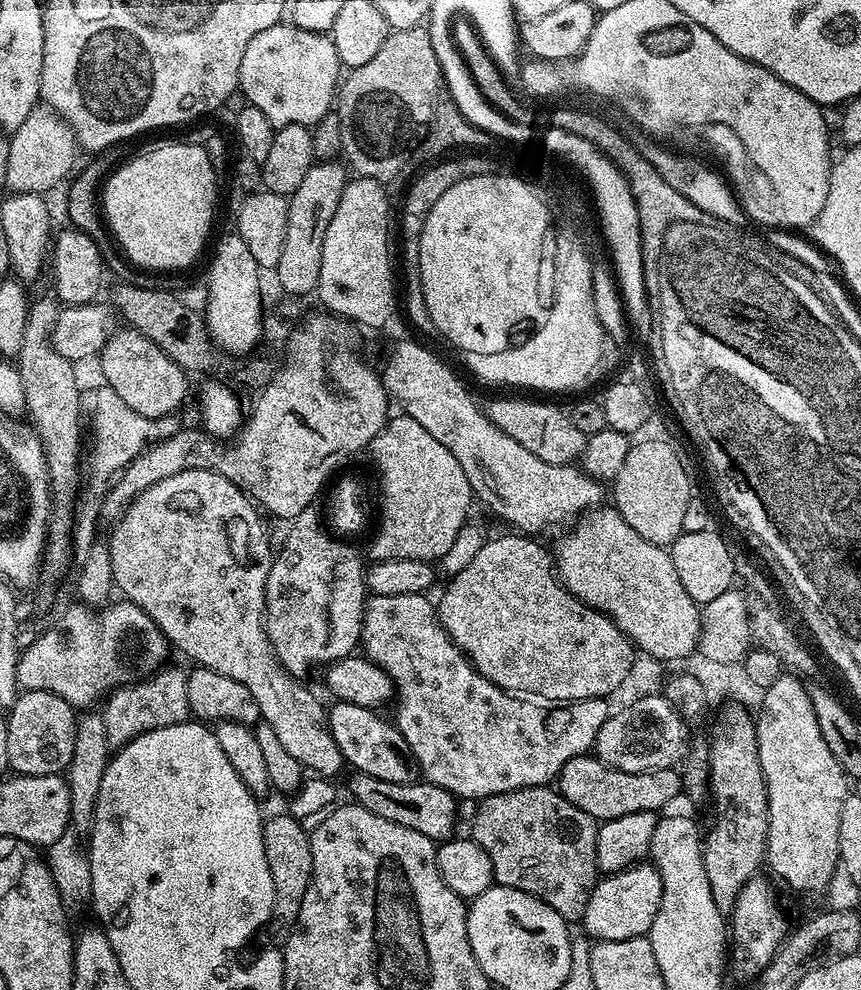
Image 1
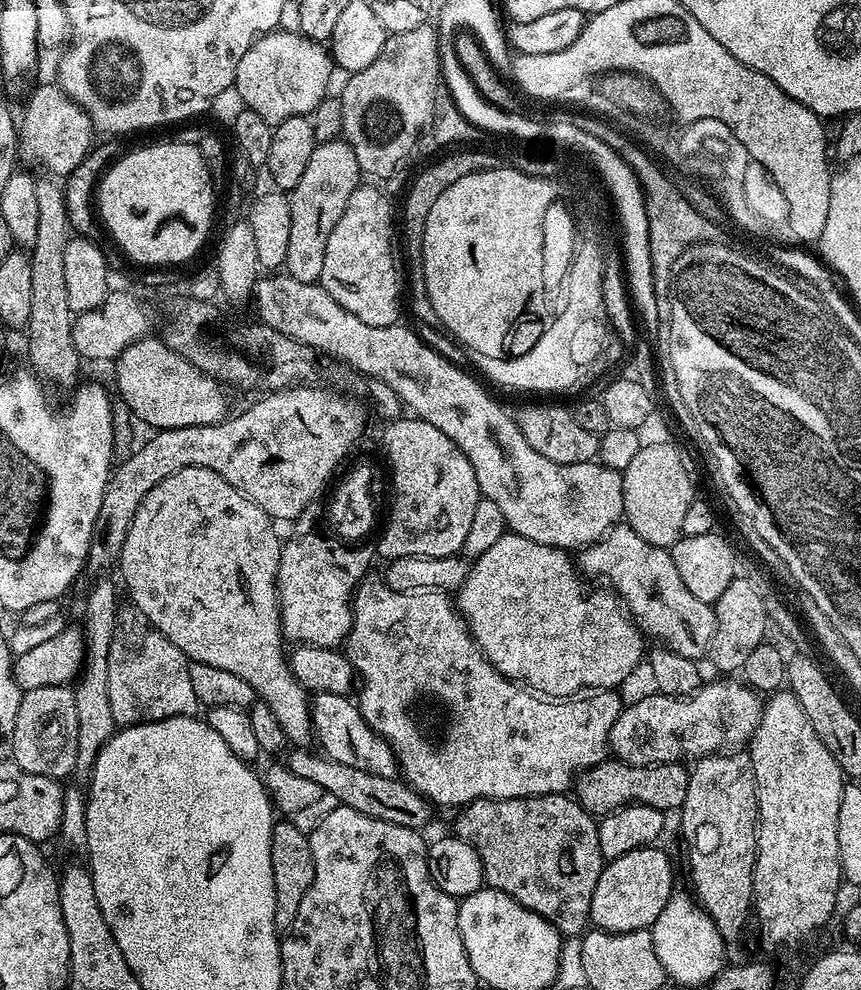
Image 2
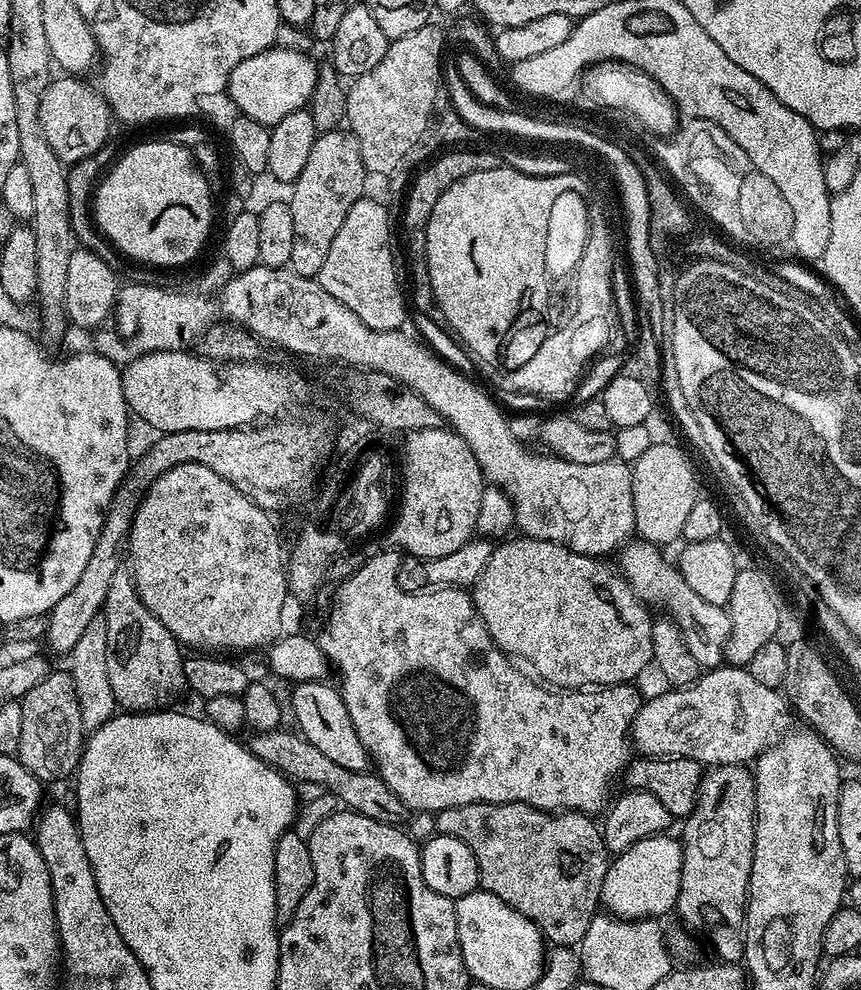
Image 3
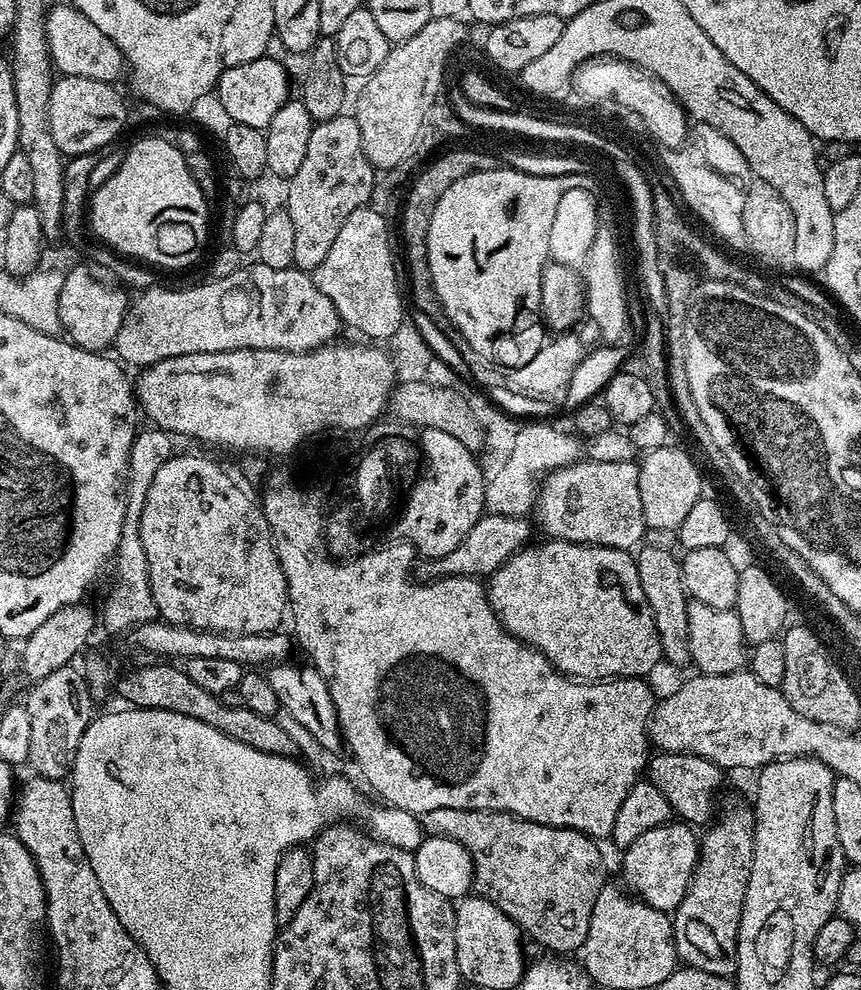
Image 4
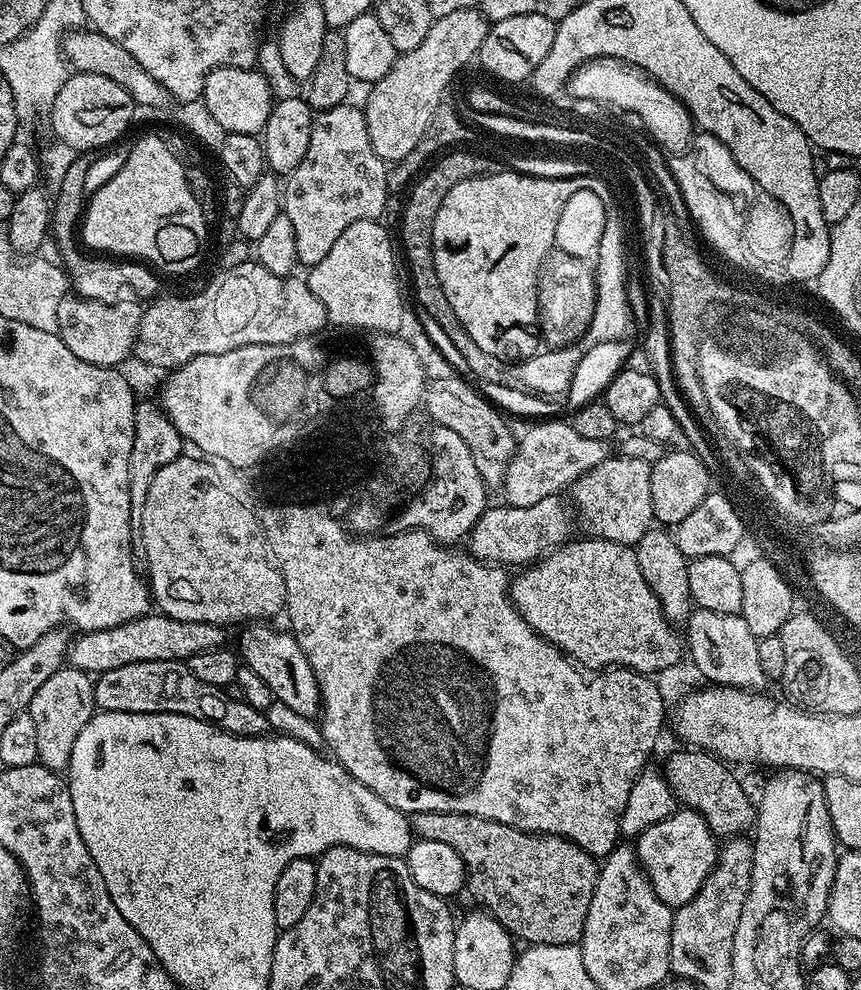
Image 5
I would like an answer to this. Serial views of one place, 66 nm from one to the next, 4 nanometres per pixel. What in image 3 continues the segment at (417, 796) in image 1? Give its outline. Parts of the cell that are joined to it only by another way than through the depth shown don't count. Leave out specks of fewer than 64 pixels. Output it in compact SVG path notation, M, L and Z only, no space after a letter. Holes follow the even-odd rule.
M283 727L275 728L272 732L253 731L253 736L247 737L246 740L248 750L293 782L317 783L324 788L325 793L332 795L333 792L344 803L341 805L345 809L362 814L366 818L397 826L403 825L409 819L410 809L406 807L402 798L398 798L398 794L394 794L394 790L390 790L390 786L386 786L386 782L375 771L346 770L346 766L338 766L338 762L326 758L326 754L317 750L299 731L284 731Z

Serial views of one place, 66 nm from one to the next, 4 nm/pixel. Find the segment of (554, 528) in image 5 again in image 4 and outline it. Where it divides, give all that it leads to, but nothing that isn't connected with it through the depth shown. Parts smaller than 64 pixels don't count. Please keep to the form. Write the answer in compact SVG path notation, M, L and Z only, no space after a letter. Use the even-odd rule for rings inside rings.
M485 514L474 527L470 534L450 550L450 554L437 556L419 565L420 572L425 581L435 580L441 576L474 576L477 578L491 577L492 573L507 562L514 553L519 552L533 539L533 525L523 516L494 516Z

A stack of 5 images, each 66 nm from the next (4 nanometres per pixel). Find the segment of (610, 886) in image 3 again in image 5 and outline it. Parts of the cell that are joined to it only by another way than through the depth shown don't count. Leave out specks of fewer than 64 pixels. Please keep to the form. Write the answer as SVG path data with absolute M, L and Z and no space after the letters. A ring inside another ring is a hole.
M681 807L670 814L670 818L662 818L662 822L635 837L634 847L640 867L648 875L650 886L654 886L654 894L658 894L668 908L675 910L686 906L686 902L698 894L712 872L718 855L718 837L693 808Z

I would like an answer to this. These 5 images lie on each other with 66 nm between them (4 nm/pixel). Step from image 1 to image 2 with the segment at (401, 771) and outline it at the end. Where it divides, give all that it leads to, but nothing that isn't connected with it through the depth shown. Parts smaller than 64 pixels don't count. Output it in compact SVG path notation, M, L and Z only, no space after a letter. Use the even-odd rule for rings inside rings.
M317 692L311 697L310 707L312 709L314 740L317 745L320 743L319 751L323 753L323 755L328 756L334 762L342 762L342 766L355 766L357 770L366 770L366 774L382 774L382 778L390 778L391 776L397 775L398 765L396 762L396 757L392 755L392 749L389 748L379 736L377 736L373 728L366 722L366 718L362 718L362 714L360 713L360 705L355 699L349 698L348 696L343 696L342 694L326 694L325 692Z

